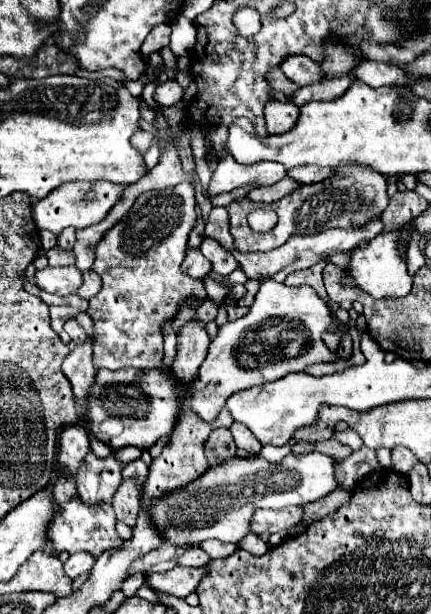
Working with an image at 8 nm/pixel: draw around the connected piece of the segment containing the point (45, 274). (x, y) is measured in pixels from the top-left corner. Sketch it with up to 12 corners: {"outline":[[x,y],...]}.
{"outline":[[77,267],[35,271],[41,291],[71,295],[83,277]]}

